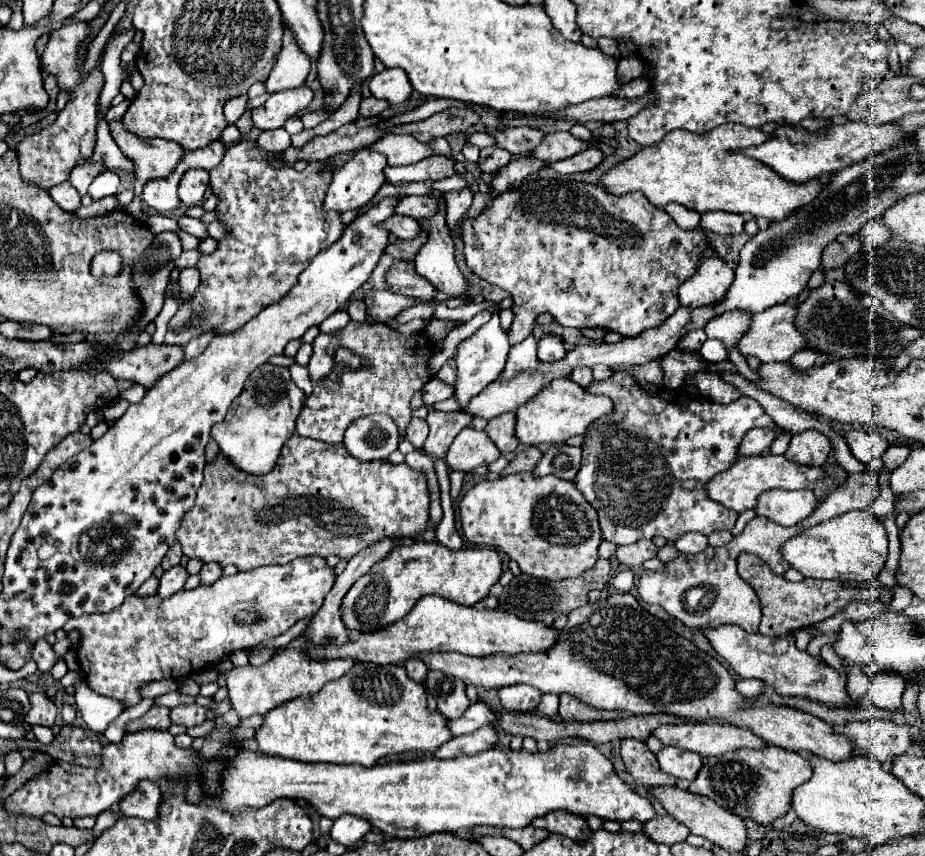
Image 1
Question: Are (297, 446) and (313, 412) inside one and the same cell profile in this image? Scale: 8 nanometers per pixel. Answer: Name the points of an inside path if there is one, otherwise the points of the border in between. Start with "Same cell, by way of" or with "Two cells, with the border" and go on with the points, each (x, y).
Two cells, with the border (296, 431), (299, 433), (299, 436), (314, 438), (315, 440), (320, 440), (321, 442), (342, 443)

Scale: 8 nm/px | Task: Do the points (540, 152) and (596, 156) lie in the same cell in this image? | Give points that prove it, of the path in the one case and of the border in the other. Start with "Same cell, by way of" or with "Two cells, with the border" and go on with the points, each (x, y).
Two cells, with the border (551, 166), (552, 163), (570, 158), (584, 149), (595, 146)

